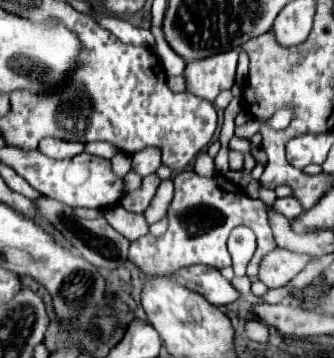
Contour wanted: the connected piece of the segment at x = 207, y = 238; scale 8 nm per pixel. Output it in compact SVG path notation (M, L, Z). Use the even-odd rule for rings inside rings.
M182 171L174 177L174 199L168 207L168 231L162 237L142 237L130 245L128 259L134 261L142 271L178 271L190 265L210 265L216 269L228 267L230 253L226 249L226 241L230 231L236 225L246 225L256 233L258 249L248 265L248 277L258 277L260 259L266 257L272 249L276 249L276 241L272 235L268 207L260 199L248 197L238 185L234 185L224 175L214 177L198 177L194 171Z

